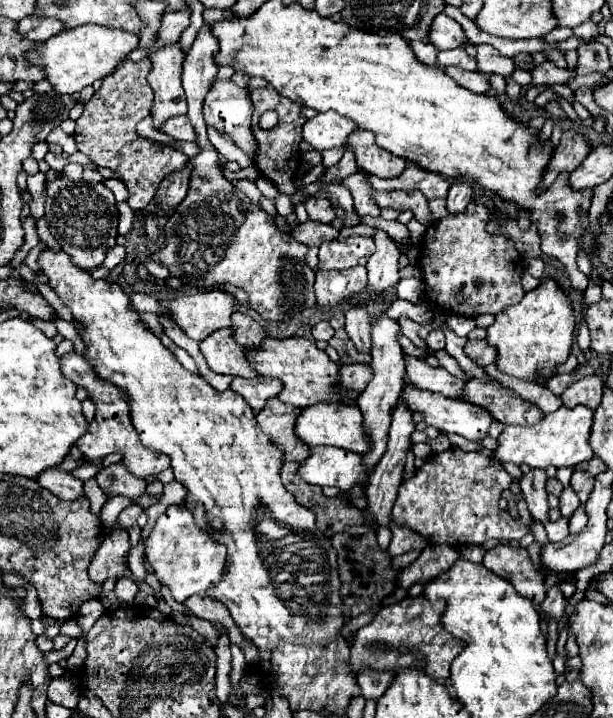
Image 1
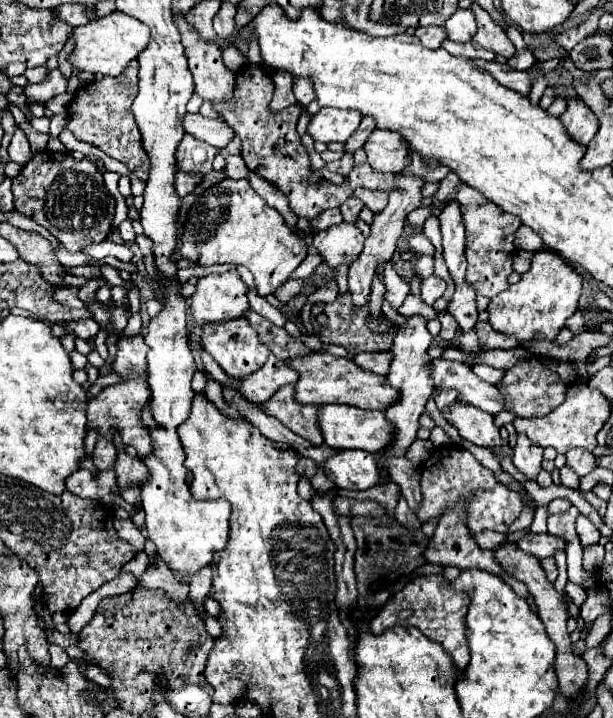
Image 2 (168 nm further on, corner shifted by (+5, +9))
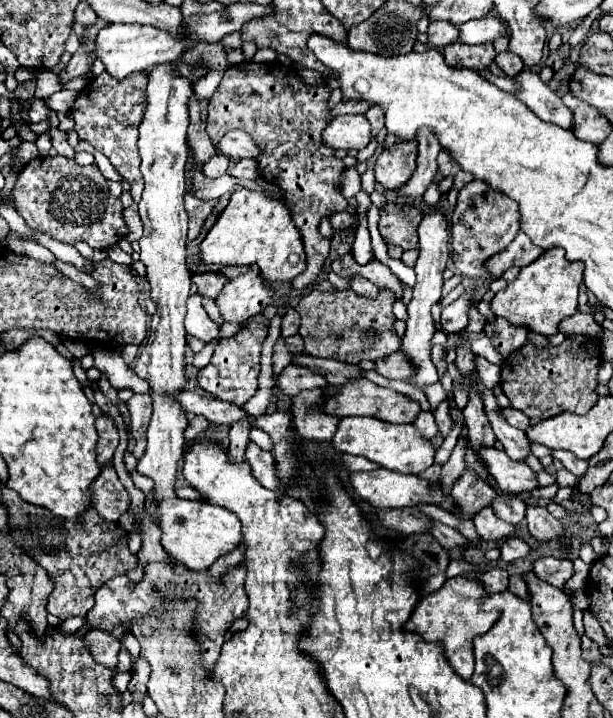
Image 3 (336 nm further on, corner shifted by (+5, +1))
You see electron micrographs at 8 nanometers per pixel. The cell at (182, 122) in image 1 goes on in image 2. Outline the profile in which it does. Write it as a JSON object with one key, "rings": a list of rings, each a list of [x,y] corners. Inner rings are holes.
{"rings":[[[184,114],[182,128],[186,134],[192,134],[198,140],[204,140],[216,148],[222,148],[228,144],[228,140],[234,136],[234,130],[220,122],[220,120],[210,120],[204,118],[202,114]]]}

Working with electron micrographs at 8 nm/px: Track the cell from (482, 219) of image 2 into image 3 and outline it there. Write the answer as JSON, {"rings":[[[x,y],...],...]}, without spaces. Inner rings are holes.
{"rings":[[[472,180],[460,190],[452,214],[452,262],[462,272],[462,276],[490,284],[490,278],[482,264],[496,252],[504,250],[518,232],[518,204],[512,198],[506,198],[506,194],[498,194],[498,190],[494,190],[492,186],[486,186],[486,182]]]}

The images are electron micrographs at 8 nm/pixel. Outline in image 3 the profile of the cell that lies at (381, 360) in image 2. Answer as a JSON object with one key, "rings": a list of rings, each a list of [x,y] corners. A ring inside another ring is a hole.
{"rings":[[[402,348],[386,358],[380,358],[376,362],[376,372],[382,374],[384,378],[398,378],[398,380],[408,380],[410,374],[414,374],[414,366],[410,366],[410,358],[402,354]]]}

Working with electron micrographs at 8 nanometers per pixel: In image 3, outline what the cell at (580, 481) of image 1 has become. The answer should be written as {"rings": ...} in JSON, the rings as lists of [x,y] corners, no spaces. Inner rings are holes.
{"rings":[[[554,450],[552,456],[556,460],[560,460],[564,464],[566,470],[570,470],[574,476],[584,476],[586,468],[588,468],[588,462],[586,460],[580,460],[580,458],[574,458],[574,454],[566,452],[566,450]]]}

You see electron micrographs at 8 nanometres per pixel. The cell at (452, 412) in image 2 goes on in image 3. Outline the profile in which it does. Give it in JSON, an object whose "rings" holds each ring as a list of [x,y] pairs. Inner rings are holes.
{"rings":[[[484,448],[480,456],[484,458],[490,474],[494,476],[494,480],[502,490],[520,494],[520,492],[530,492],[540,488],[536,480],[536,472],[530,470],[530,466],[524,462],[506,458],[506,452],[496,448]]]}

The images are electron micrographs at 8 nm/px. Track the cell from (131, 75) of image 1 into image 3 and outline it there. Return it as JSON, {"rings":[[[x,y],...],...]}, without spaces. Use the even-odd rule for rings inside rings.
{"rings":[[[146,72],[130,74],[124,80],[114,80],[108,74],[100,74],[92,78],[88,86],[82,88],[74,106],[74,130],[78,132],[80,140],[90,142],[96,150],[100,150],[110,164],[120,172],[120,176],[130,184],[130,194],[134,204],[123,212],[129,233],[125,237],[130,243],[138,241],[143,233],[143,224],[138,213],[138,198],[142,196],[144,182],[140,174],[138,162],[138,122],[142,122],[142,110],[146,110]]]}

